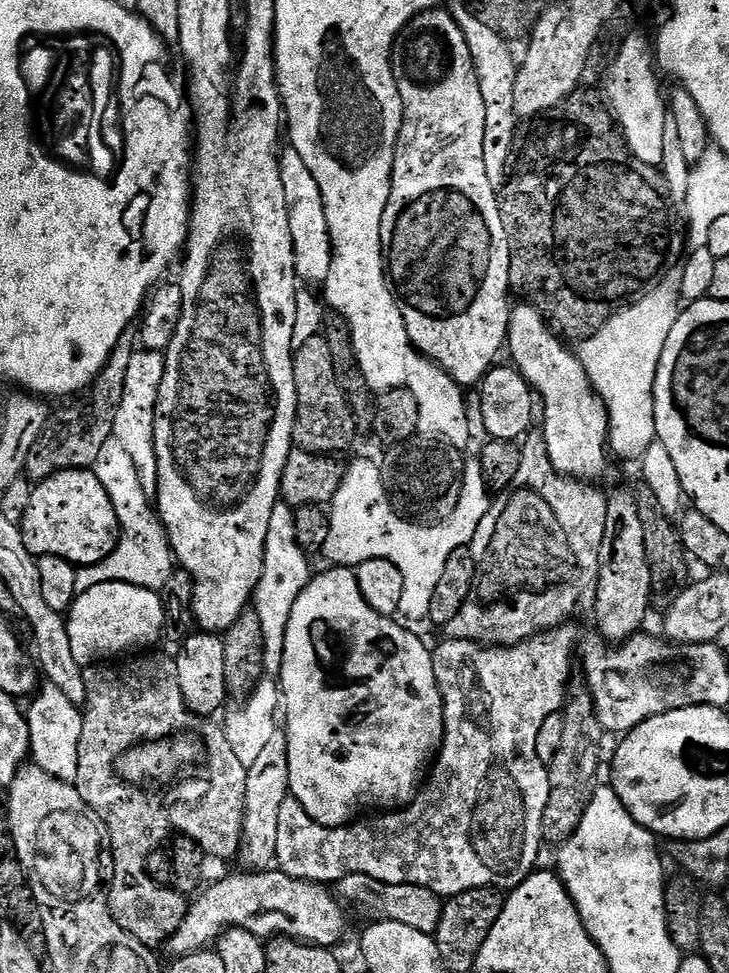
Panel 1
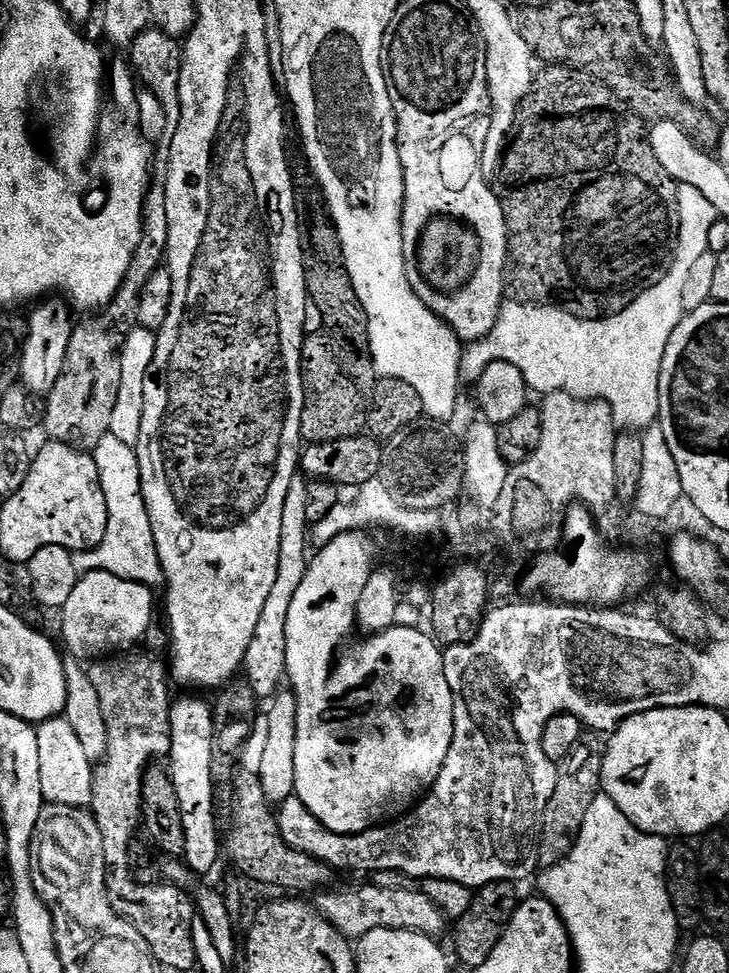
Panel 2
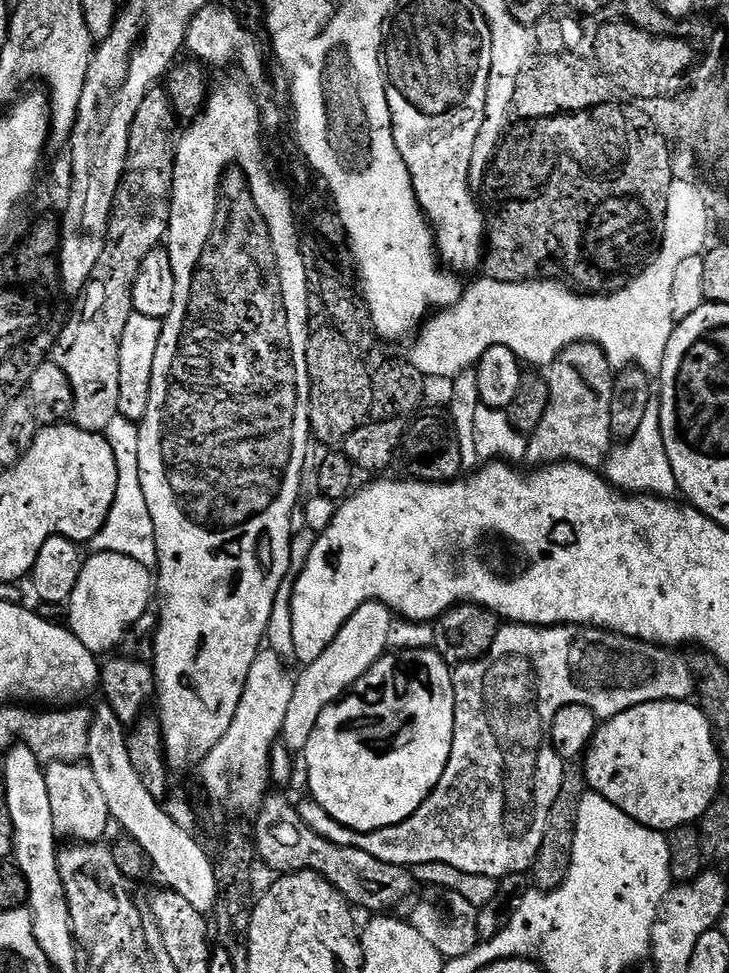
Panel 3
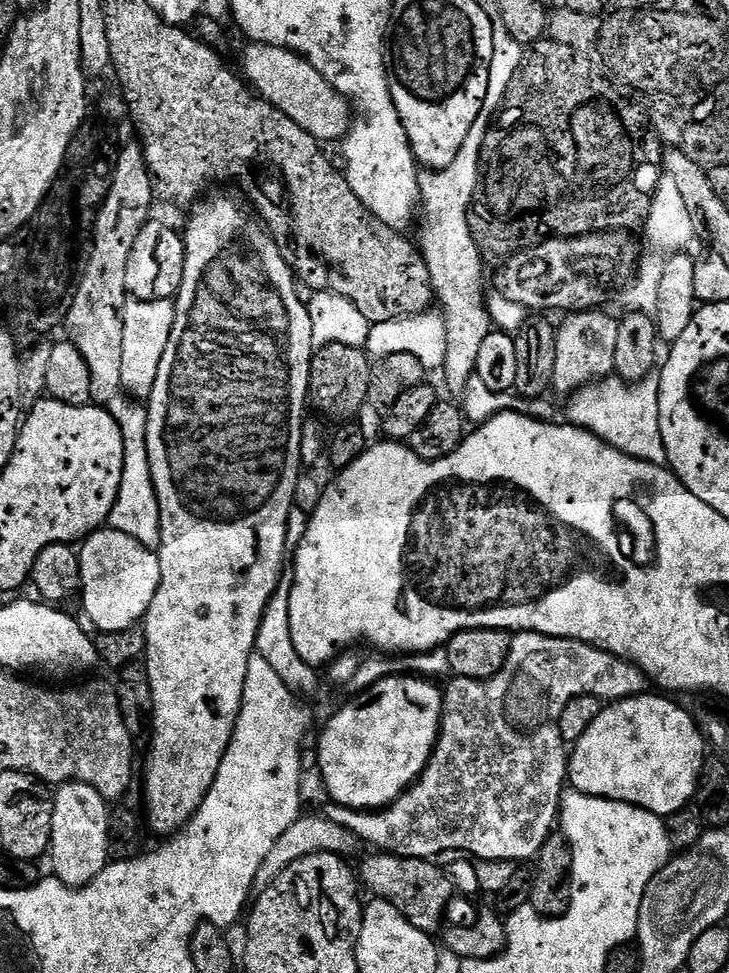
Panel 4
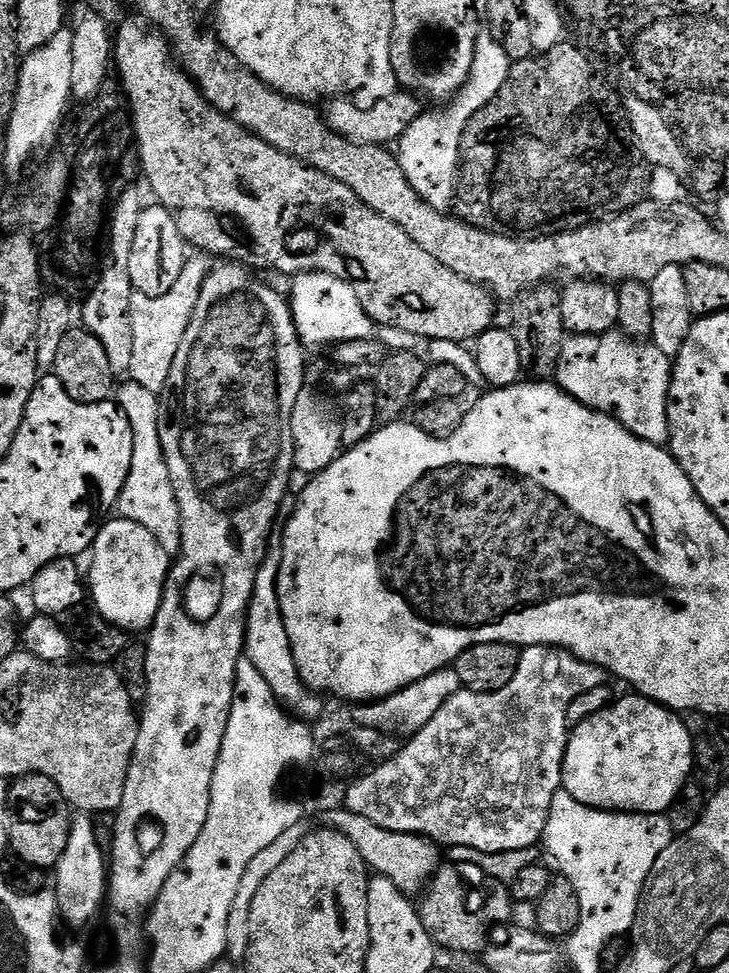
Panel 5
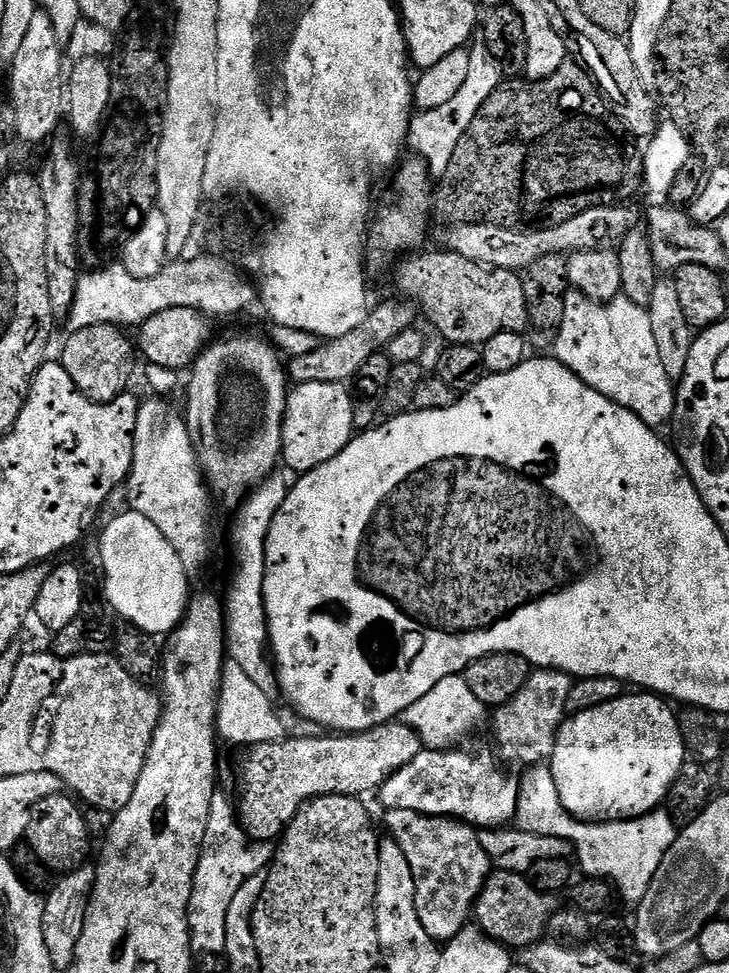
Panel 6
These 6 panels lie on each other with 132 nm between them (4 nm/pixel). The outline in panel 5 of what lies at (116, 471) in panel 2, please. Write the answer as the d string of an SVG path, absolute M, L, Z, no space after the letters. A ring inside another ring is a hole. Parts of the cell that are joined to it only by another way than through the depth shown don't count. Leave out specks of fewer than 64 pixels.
M131 382L115 389L114 400L120 411L126 414L134 434L134 458L130 462L130 474L124 489L120 491L119 515L130 522L138 522L138 526L146 526L146 530L158 538L162 550L175 558L180 554L180 511L160 445L160 400L157 393Z

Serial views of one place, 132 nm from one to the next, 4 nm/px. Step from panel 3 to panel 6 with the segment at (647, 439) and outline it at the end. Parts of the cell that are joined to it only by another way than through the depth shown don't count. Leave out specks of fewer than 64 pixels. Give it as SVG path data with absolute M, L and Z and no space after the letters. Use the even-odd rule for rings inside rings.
M569 291L562 326L556 331L554 359L578 374L586 386L630 410L651 428L663 429L676 414L676 388L662 367L648 309L622 294L601 302Z

